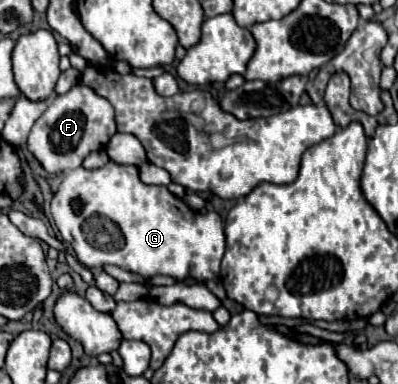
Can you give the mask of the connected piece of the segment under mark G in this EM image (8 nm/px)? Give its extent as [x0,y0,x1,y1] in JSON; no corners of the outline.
[51,161,225,281]

